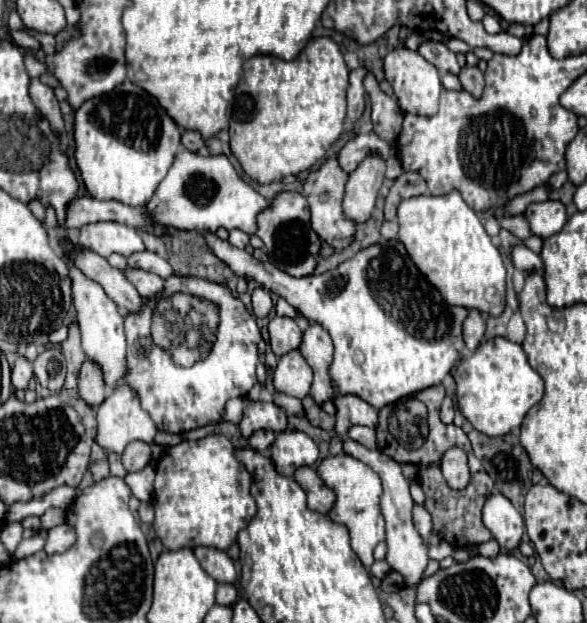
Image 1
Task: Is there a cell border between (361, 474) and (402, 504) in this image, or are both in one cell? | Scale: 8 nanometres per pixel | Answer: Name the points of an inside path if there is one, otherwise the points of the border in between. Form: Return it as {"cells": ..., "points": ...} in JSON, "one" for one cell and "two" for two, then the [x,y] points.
{"cells":"two","points":[[344,453],[350,454],[353,458],[370,466],[381,479],[383,493],[381,494],[380,505],[386,522],[386,541]]}

